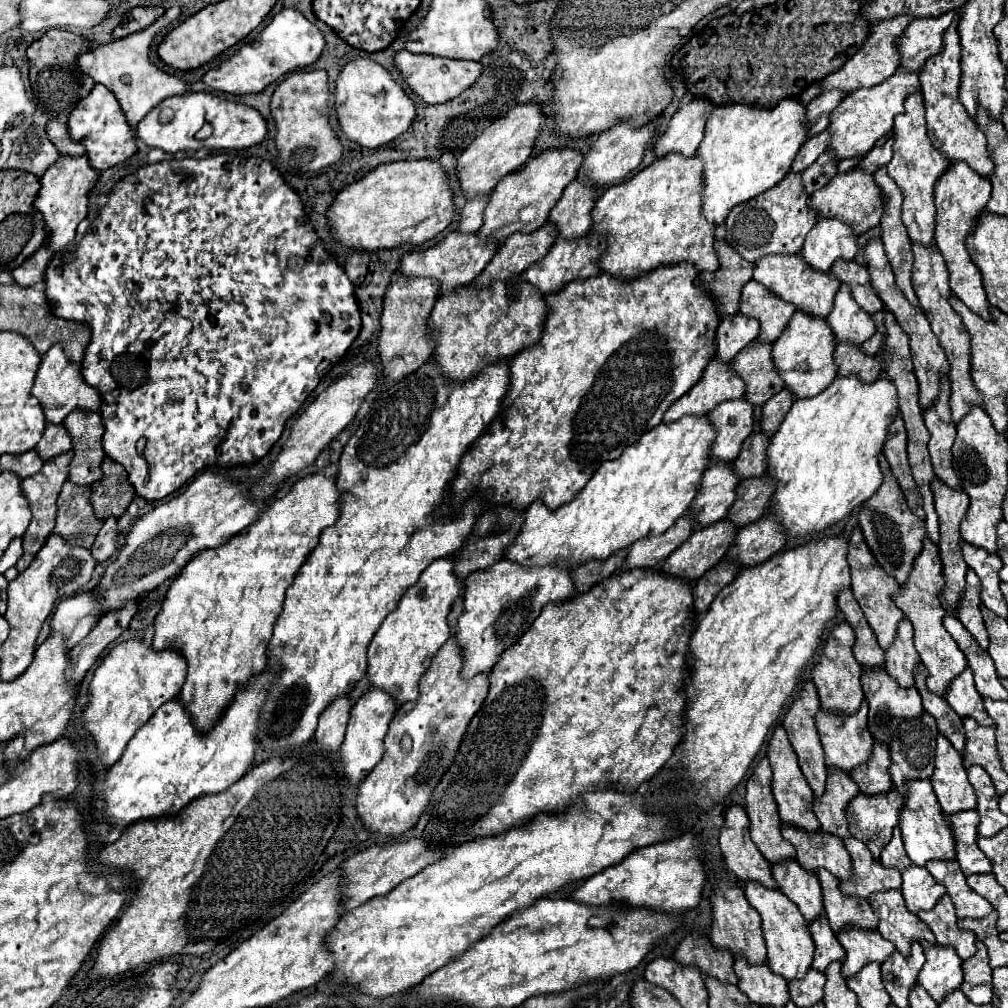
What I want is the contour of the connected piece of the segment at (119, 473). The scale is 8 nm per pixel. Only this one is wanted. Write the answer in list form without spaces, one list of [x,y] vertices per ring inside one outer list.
[[[105,458],[103,460],[101,470],[103,470],[103,478],[91,486],[91,506],[93,506],[95,516],[99,520],[107,520],[109,516],[119,518],[127,510],[127,506],[131,504],[131,500],[135,498],[135,490],[133,490],[133,486],[127,480],[125,468],[121,468],[121,464],[113,462],[111,458]]]

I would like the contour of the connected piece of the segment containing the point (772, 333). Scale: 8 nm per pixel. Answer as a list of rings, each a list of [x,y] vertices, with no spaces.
[[[747,282],[741,292],[739,300],[739,314],[755,318],[761,326],[757,340],[759,342],[773,342],[785,330],[789,318],[793,316],[793,306],[781,302],[775,294],[769,294],[759,282]]]

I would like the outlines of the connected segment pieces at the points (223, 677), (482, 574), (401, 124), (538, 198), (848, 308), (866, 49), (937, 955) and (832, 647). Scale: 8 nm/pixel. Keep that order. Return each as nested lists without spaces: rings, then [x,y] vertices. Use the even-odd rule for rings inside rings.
[[[323,472],[301,478],[289,494],[275,498],[257,522],[235,534],[225,546],[203,550],[195,554],[181,574],[173,580],[163,610],[155,618],[153,648],[175,648],[187,660],[187,678],[179,692],[187,714],[193,720],[197,732],[207,732],[223,716],[225,708],[233,702],[235,694],[249,684],[253,676],[265,668],[267,642],[273,636],[273,626],[283,610],[285,590],[293,582],[299,566],[307,560],[311,550],[319,544],[319,534],[325,526],[335,524],[339,518],[339,496],[335,478],[327,478]]]
[[[499,560],[497,564],[475,570],[465,580],[463,594],[463,614],[457,618],[455,638],[463,654],[463,678],[473,678],[481,672],[489,672],[499,656],[517,642],[541,614],[545,604],[565,602],[573,594],[573,582],[569,570],[563,566],[543,566],[527,568],[517,566],[517,562]]]
[[[355,58],[343,66],[335,82],[335,112],[345,136],[363,148],[379,148],[391,142],[403,134],[415,118],[415,106],[403,88],[381,64],[369,58]]]
[[[551,148],[545,150],[543,154],[531,158],[525,168],[505,176],[495,190],[489,196],[487,208],[483,212],[483,226],[479,228],[479,238],[481,240],[491,240],[495,238],[497,244],[501,244],[505,238],[509,238],[515,232],[533,232],[541,228],[547,222],[549,210],[557,204],[561,198],[565,186],[573,182],[577,176],[577,166],[581,166],[583,154],[571,148]]]
[[[841,286],[835,296],[835,306],[827,316],[827,324],[837,342],[861,344],[875,334],[871,316],[865,314],[865,310],[861,310],[853,298],[849,298],[849,290],[845,290],[845,286]]]
[[[897,16],[897,18],[891,18],[891,20],[881,20],[879,24],[871,26],[869,36],[863,42],[861,50],[857,50],[853,54],[853,58],[849,58],[849,62],[845,62],[845,66],[841,66],[841,70],[829,74],[829,78],[823,78],[819,82],[821,90],[833,90],[833,88],[837,88],[837,90],[841,90],[845,94],[851,94],[851,92],[855,92],[859,88],[877,86],[883,80],[887,80],[889,76],[893,76],[895,70],[899,68],[899,52],[897,52],[897,46],[895,46],[895,38],[899,34],[903,34],[903,30],[907,28],[907,24],[911,20],[913,18],[909,18],[909,16]]]
[[[929,944],[925,950],[925,964],[917,974],[917,982],[927,990],[927,994],[941,1002],[945,994],[959,988],[963,982],[961,958],[953,950],[953,946]]]
[[[839,622],[827,636],[821,658],[817,660],[817,664],[813,666],[813,672],[811,672],[811,680],[815,682],[819,702],[823,708],[827,708],[831,712],[853,714],[863,700],[863,690],[861,690],[861,680],[859,680],[861,666],[853,656],[853,650],[851,650],[853,642],[855,642],[853,628],[847,622]]]

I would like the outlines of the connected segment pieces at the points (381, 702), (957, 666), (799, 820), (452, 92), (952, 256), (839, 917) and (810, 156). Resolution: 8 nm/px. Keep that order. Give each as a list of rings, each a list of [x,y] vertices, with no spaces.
[[[369,688],[369,692],[363,694],[363,698],[359,698],[357,704],[351,708],[347,734],[339,750],[341,776],[349,780],[351,784],[359,784],[375,768],[375,764],[379,764],[379,760],[383,758],[383,738],[387,734],[391,718],[395,716],[395,710],[397,706],[393,706],[393,702],[389,702],[389,698],[381,694],[381,690],[373,690],[373,688]]]
[[[925,536],[925,544],[921,554],[913,560],[913,570],[907,578],[907,582],[899,588],[895,594],[895,604],[903,610],[903,614],[911,620],[915,630],[915,648],[919,652],[919,658],[927,670],[927,686],[935,694],[945,694],[951,678],[955,678],[965,666],[965,654],[959,650],[951,634],[943,626],[945,610],[937,598],[939,590],[943,588],[943,576],[941,576],[941,560],[939,560],[939,548]]]
[[[777,726],[771,740],[769,740],[769,746],[767,746],[767,758],[771,762],[771,770],[773,770],[773,796],[775,796],[775,802],[777,802],[777,810],[779,810],[779,816],[781,820],[797,826],[797,828],[805,828],[809,832],[817,830],[819,828],[819,822],[813,814],[813,790],[811,786],[807,784],[803,772],[799,770],[799,762],[797,762],[797,756],[793,752],[793,746],[785,734],[785,728],[783,726]]]
[[[399,50],[395,54],[395,66],[401,72],[401,78],[405,84],[421,96],[425,104],[443,104],[447,100],[457,98],[469,84],[477,80],[477,74],[481,74],[479,62],[467,62],[467,60],[445,60],[429,54],[411,54],[407,50]]]
[[[953,162],[939,178],[939,182],[935,184],[935,244],[939,246],[947,270],[949,270],[949,284],[953,294],[965,302],[975,314],[979,314],[981,318],[991,318],[989,316],[989,302],[987,296],[983,292],[983,284],[981,284],[981,272],[979,268],[971,262],[967,248],[965,248],[965,236],[973,230],[975,226],[975,218],[985,210],[987,200],[991,194],[991,182],[989,178],[977,174],[973,168],[967,166],[967,162]]]
[[[825,868],[817,870],[821,888],[823,888],[823,904],[825,904],[825,916],[829,918],[829,924],[835,934],[845,924],[857,924],[861,928],[877,928],[877,914],[871,910],[869,902],[863,898],[851,898],[845,896],[839,890],[839,880]]]
[[[821,132],[821,134],[817,134],[817,136],[809,138],[809,140],[801,146],[801,150],[797,152],[797,158],[793,160],[793,166],[791,166],[789,172],[803,172],[807,166],[811,166],[811,164],[817,160],[817,156],[827,150],[829,140],[831,140],[831,138],[829,138],[829,132]]]

